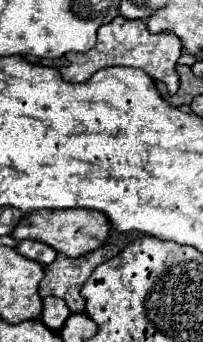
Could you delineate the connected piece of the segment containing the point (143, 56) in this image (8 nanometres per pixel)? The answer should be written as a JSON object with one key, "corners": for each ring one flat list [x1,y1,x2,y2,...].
{"corners":[[116,16,110,24,104,24,98,30,96,46,84,54,66,54,68,66,60,68,60,74,66,82,86,82,96,70,106,66,132,66,144,70,150,78,162,80,168,86,168,92,174,94,178,90,178,74,176,60,180,58,182,42,172,32,150,34,142,20,128,20,124,16]]}

